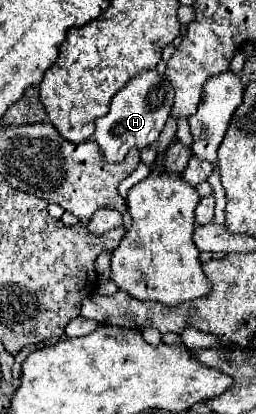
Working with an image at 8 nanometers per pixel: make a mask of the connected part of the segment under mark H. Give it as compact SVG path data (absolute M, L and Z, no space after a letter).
M157 69L145 71L143 75L137 75L123 87L111 101L111 109L105 117L97 119L97 129L93 139L101 147L105 159L109 163L119 163L125 159L127 151L131 147L147 147L151 145L159 133L163 131L163 125L171 113L173 107L173 87L171 81L167 81L163 75L157 73Z

